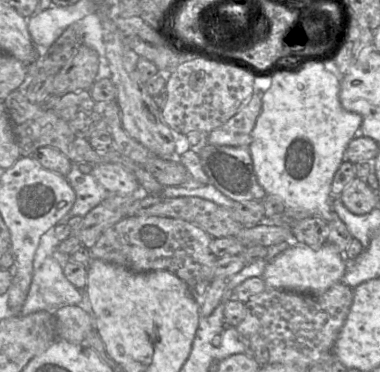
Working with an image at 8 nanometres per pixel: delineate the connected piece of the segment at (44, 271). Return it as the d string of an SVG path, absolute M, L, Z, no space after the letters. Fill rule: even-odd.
M49 256L45 259L41 267L34 270L29 292L20 313L27 315L37 311L47 311L55 313L58 309L68 305L80 307L81 294L64 275L62 264L54 257Z

